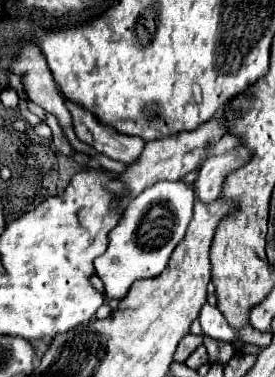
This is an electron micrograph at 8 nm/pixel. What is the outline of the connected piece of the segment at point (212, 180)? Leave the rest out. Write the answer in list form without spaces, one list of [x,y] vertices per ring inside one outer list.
[[[237,146],[225,154],[211,156],[199,170],[199,178],[195,180],[195,198],[201,202],[213,202],[219,198],[225,176],[251,160],[251,150],[245,146]]]

